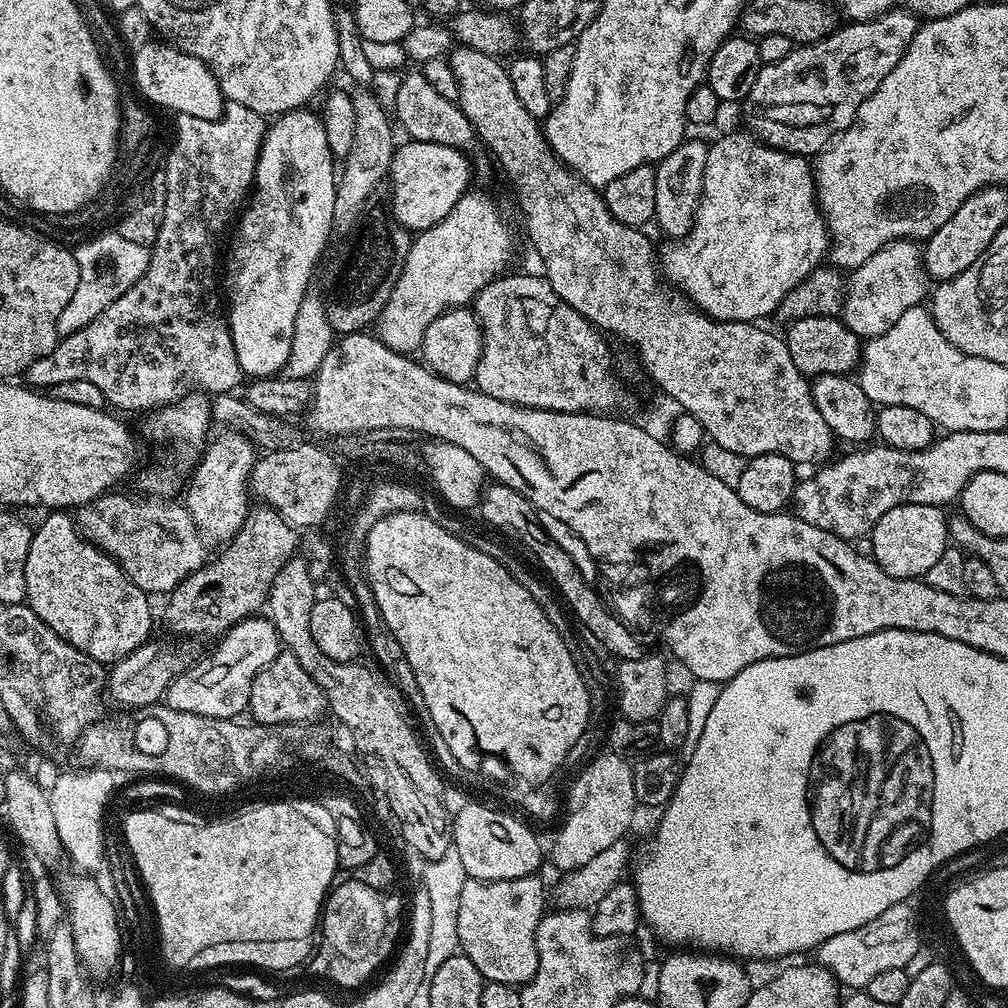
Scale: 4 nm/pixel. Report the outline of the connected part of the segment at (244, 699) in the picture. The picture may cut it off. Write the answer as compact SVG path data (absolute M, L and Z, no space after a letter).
M263 615L249 616L247 620L238 622L215 641L216 649L212 653L201 655L192 667L187 668L181 676L173 680L166 693L166 703L174 710L185 711L188 714L206 715L208 718L228 719L239 717L247 709L250 702L250 686L254 686L254 678L270 662L274 662L276 655L282 650L280 635L271 620Z

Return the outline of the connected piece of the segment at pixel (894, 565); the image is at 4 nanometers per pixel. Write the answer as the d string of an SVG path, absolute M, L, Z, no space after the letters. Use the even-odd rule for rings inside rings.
M903 504L894 506L878 518L878 522L872 527L870 541L872 540L871 559L886 574L890 574L899 580L914 580L923 578L938 562L942 550L950 547L948 534L949 517L944 516L945 509L934 504Z

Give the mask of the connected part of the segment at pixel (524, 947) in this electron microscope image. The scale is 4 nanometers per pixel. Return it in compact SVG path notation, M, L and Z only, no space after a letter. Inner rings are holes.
M539 875L523 876L513 880L474 880L469 878L462 886L462 898L458 902L458 938L460 952L478 966L487 983L502 982L523 986L534 978L538 968L536 931L546 914L544 908L544 884Z

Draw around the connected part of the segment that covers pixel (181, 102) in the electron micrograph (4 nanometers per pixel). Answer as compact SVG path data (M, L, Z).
M153 42L135 49L131 64L136 84L140 87L139 95L149 105L157 104L160 108L169 108L172 114L207 120L216 120L224 113L226 101L214 74L207 64L186 54L181 48L168 42Z

